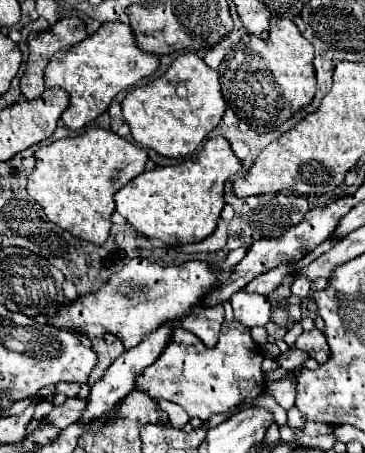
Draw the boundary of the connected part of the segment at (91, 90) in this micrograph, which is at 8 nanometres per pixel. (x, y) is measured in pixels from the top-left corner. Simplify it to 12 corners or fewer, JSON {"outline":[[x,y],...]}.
{"outline":[[104,22],[52,56],[46,86],[68,92],[66,128],[104,114],[154,74],[128,24]]}

